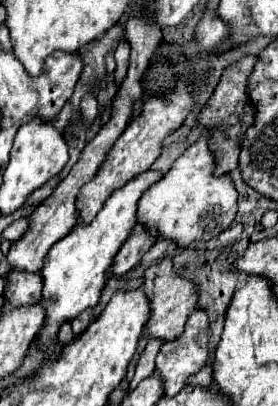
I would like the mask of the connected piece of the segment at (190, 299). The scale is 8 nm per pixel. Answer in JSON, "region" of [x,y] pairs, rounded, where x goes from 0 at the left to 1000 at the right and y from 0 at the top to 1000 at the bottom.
{"region":[[[583,635],[576,645],[547,650],[518,670],[511,714],[518,714],[525,734],[540,739],[540,783],[518,803],[518,828],[576,833],[583,842],[633,837],[662,818],[662,798],[669,798],[676,778],[705,764],[705,709],[676,690],[662,690],[619,670],[612,635]]]}

